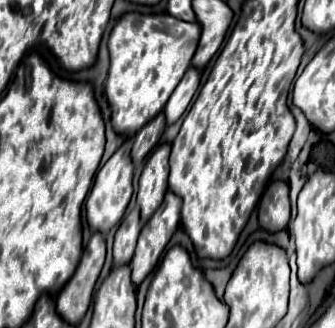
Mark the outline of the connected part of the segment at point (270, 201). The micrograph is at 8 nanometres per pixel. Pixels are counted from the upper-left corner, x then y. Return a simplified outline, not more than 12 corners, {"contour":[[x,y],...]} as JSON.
{"contour":[[273,181],[259,201],[259,225],[287,229],[289,185]]}

